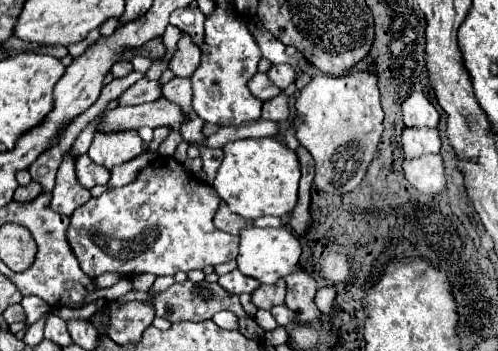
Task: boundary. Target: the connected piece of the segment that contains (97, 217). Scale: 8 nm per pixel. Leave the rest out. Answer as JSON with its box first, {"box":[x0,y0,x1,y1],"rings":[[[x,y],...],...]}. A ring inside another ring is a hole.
{"box":[68,157,238,279],"rings":[[[156,157],[146,169],[142,169],[136,179],[124,187],[108,189],[100,197],[92,197],[88,203],[78,207],[70,217],[68,243],[74,251],[82,271],[92,279],[102,273],[118,273],[122,277],[134,277],[140,273],[154,275],[174,275],[178,271],[204,269],[206,265],[220,265],[236,259],[238,237],[224,233],[214,227],[212,219],[218,209],[220,197],[206,183],[196,181],[182,163],[174,157]]]}

